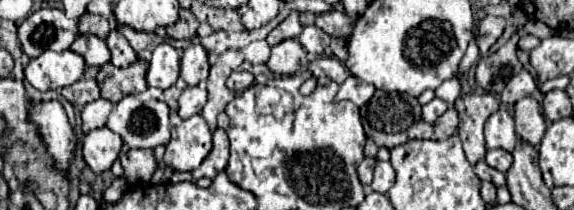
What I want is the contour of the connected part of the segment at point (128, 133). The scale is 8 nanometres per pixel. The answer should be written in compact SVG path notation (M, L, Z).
M126 95L110 113L106 127L122 137L122 141L130 147L138 149L154 149L158 145L166 145L170 141L170 109L162 101L142 101L136 95Z

